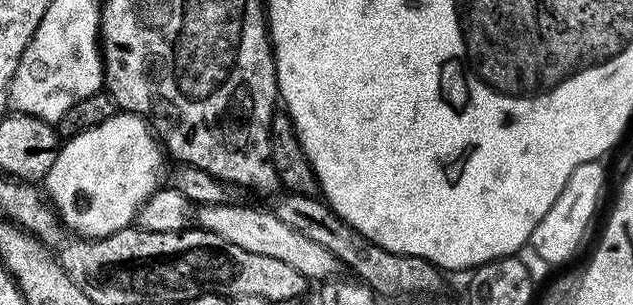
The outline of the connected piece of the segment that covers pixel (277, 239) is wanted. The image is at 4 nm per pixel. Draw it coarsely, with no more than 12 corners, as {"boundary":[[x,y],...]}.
{"boundary":[[202,204],[198,226],[326,280],[341,264],[272,210]]}

